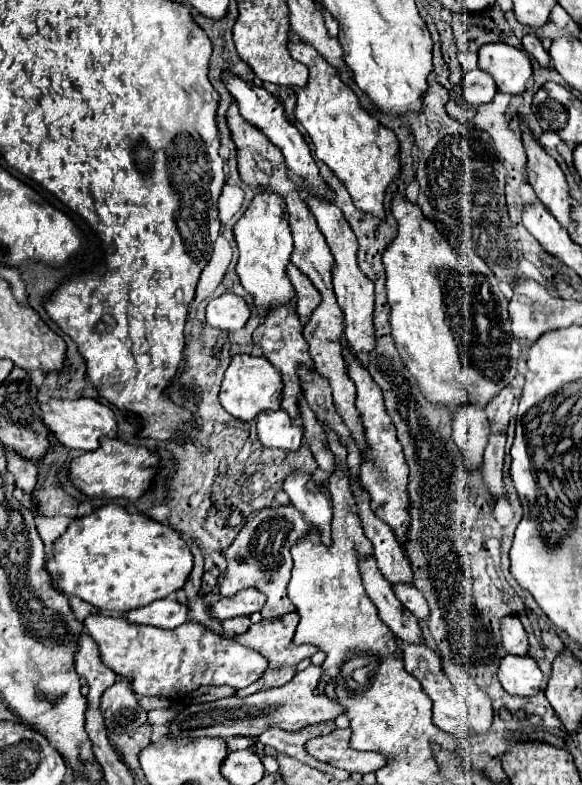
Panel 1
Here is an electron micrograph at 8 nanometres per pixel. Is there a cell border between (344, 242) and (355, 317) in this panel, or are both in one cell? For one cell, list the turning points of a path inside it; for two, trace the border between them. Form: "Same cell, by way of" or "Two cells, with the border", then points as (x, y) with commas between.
Same cell, by way of (357, 316)

